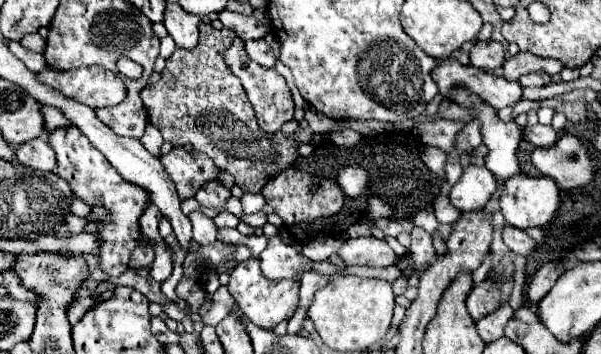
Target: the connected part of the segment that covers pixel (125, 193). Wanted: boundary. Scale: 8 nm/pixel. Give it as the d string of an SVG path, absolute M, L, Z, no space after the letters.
M75 126L57 128L49 132L47 140L57 154L57 176L69 182L73 194L85 200L89 206L103 204L111 212L111 216L103 220L103 228L99 232L99 236L105 240L99 252L99 262L105 274L119 276L127 268L129 254L137 246L137 238L141 236L137 220L147 206L147 192L143 192L143 188L135 188L135 184L127 184L119 176L119 172L115 172L115 168L111 168L107 160L103 160L99 150Z

